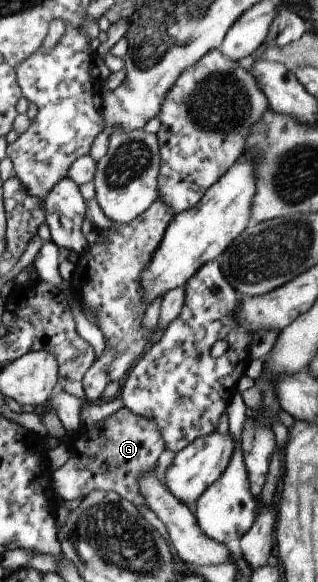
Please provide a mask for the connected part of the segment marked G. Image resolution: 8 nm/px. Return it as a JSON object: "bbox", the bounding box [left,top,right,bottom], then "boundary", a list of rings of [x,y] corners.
{"bbox":[51,407,165,507],"boundary":[[[125,407],[96,426],[79,426],[62,442],[68,459],[51,474],[53,492],[63,504],[73,505],[90,492],[113,491],[134,507],[145,504],[139,481],[154,469],[159,454],[165,450],[161,433],[153,419],[130,412]]]}

